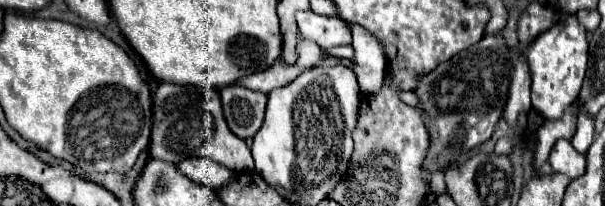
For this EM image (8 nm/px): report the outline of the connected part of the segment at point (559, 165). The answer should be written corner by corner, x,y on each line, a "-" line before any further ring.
559,139
555,143
555,147
551,149
551,155
549,155
549,163
551,163
553,171
565,173
573,179
577,179
585,173
585,155
575,151
567,139

